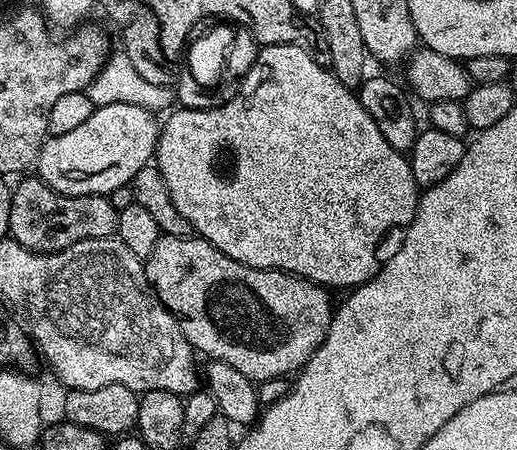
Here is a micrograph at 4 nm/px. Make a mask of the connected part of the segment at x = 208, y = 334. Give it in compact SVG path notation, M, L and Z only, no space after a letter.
M165 235L155 245L155 249L150 253L149 258L144 260L145 278L153 286L153 292L159 297L159 301L169 310L172 315L176 315L179 329L183 329L183 337L193 347L194 352L201 351L210 360L218 359L227 365L232 365L234 369L239 369L243 377L262 383L268 379L280 379L292 376L304 367L305 362L319 349L319 345L327 337L327 329L333 320L335 303L329 300L330 292L322 287L320 283L312 283L309 279L301 279L297 275L289 275L286 271L264 271L243 265L231 257L227 257L215 245L211 245L206 239L200 237L186 237L183 235Z

